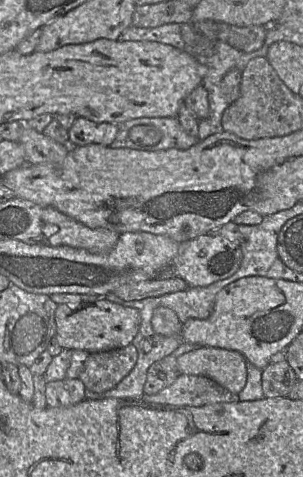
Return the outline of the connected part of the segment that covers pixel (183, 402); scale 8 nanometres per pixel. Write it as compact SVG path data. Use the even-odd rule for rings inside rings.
M180 374L173 384L156 394L145 394L143 397L147 402L193 407L240 401L237 394L228 391L212 379L187 374Z

